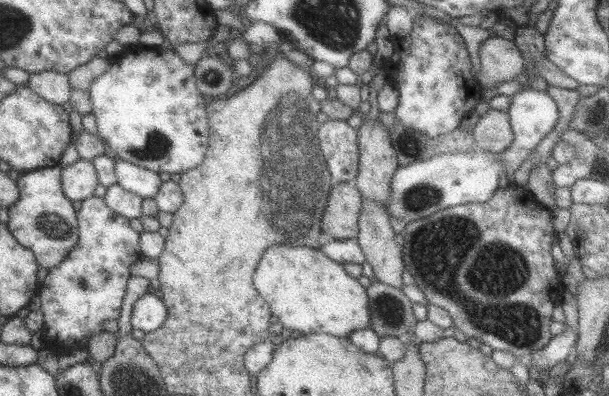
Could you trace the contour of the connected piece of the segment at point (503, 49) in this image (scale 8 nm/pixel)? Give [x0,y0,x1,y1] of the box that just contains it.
[475,37,524,91]

